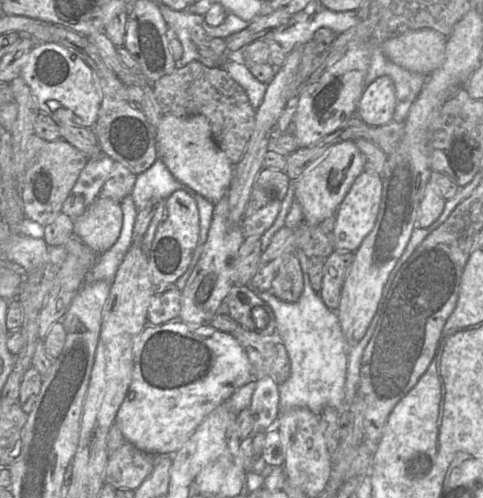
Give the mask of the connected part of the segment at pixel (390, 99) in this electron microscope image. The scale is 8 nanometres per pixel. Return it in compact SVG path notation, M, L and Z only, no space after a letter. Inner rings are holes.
M380 76L364 88L356 115L369 126L382 126L393 121L395 105L393 80L389 76Z

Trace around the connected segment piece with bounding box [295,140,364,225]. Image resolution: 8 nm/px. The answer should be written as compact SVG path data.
M347 140L332 146L313 167L295 181L295 200L302 208L303 222L317 225L334 216L354 180L363 171L364 159L354 141Z

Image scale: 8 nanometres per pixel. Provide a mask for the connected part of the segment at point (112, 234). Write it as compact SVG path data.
M98 197L82 216L74 220L74 236L100 255L116 243L122 224L121 203Z

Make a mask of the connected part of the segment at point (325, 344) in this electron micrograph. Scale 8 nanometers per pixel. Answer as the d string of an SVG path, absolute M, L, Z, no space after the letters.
M301 249L294 253L299 259L304 283L303 292L296 302L281 301L271 292L255 291L274 312L276 333L285 346L291 362L289 378L278 386L280 413L283 410L305 408L316 415L321 415L326 406L341 411L346 408L344 388L350 347L343 335L336 311L327 308L319 293L311 286L308 274L309 257Z

